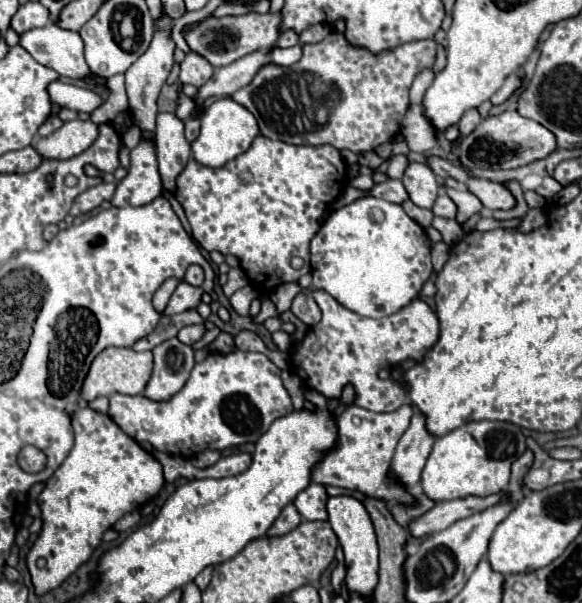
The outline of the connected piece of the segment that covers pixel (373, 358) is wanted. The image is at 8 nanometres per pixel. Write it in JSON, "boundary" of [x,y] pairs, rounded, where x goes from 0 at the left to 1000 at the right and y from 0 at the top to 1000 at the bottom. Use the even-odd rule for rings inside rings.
{"boundary":[[[538,483],[538,496],[555,516],[555,529],[538,539],[534,552],[527,552],[510,572],[507,585],[500,589],[500,615],[507,599],[507,619],[562,662],[582,658],[589,638],[607,635],[613,648],[610,672],[634,682],[679,682],[699,668],[699,655],[672,655],[682,652],[672,645],[679,635],[668,629],[651,629],[648,615],[675,612],[699,595],[716,602],[727,599],[727,589],[754,566],[754,529],[741,509],[727,496],[710,496],[689,516],[668,526],[641,529],[593,512],[558,483]]]}

